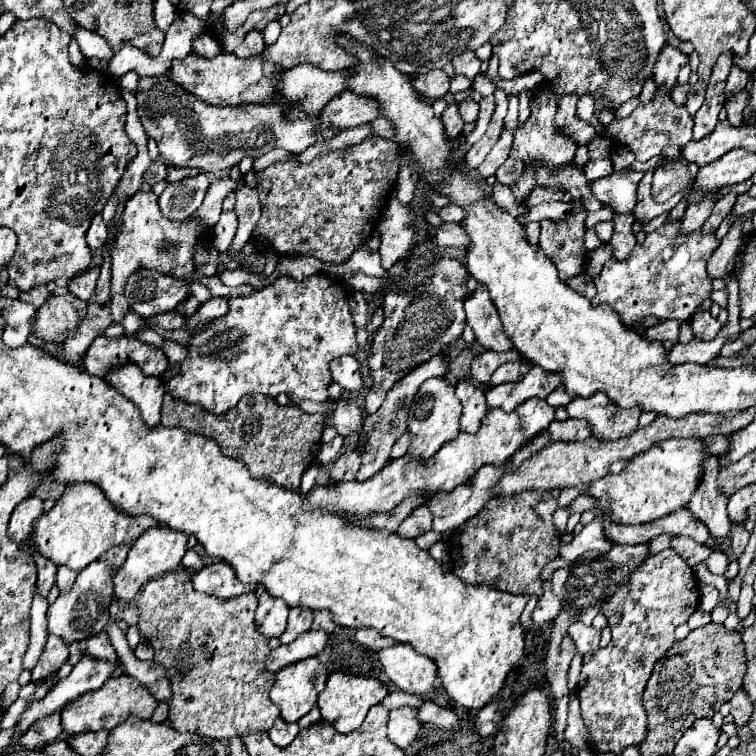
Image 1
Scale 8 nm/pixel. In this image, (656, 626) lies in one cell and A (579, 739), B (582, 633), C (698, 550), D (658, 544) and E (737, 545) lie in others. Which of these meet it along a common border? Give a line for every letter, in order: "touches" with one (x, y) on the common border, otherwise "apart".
A: touches (582, 717)
B: touches (591, 652)
C: touches (681, 557)
D: touches (659, 552)
E: apart

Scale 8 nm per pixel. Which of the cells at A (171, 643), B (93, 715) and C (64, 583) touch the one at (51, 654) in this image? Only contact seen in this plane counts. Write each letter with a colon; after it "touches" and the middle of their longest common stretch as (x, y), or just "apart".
A: apart
B: apart
C: apart

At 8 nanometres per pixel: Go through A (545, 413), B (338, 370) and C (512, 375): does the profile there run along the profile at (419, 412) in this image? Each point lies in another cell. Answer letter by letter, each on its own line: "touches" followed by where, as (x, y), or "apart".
A: touches (435, 452)
B: apart
C: apart

